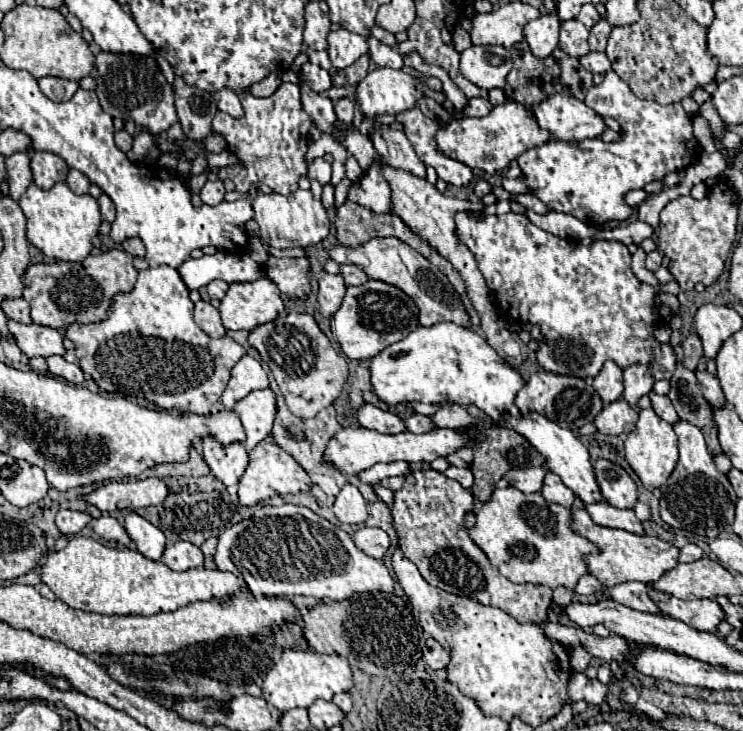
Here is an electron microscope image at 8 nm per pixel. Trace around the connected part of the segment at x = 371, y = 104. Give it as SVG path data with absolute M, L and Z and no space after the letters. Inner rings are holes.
M378 67L358 83L356 91L356 107L360 109L362 115L374 117L374 115L384 115L384 113L402 113L408 109L414 109L418 101L424 97L424 91L420 89L422 81L414 75L404 73L402 69L390 69L390 67Z

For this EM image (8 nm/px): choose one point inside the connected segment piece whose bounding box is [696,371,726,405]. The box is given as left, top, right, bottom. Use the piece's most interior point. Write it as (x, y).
(710, 387)

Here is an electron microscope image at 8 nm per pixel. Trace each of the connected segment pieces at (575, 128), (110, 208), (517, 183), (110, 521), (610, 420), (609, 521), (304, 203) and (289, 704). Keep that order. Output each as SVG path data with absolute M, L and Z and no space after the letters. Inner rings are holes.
M552 93L530 107L532 117L540 129L550 131L558 141L580 143L584 139L600 137L606 129L602 117L572 95Z
M100 195L98 197L98 205L100 205L100 213L102 213L102 219L106 219L106 221L114 221L114 203L112 203L112 199L108 197L108 195Z
M504 179L502 181L502 187L510 193L528 193L528 187L522 179Z
M102 515L102 517L94 519L92 529L94 529L104 541L114 541L114 543L118 543L118 545L132 547L132 539L128 537L124 525L122 525L118 519L110 517L110 515Z
M618 399L606 405L594 423L598 431L604 435L626 435L636 427L636 421L638 411L624 399Z
M598 501L598 503L584 505L584 511L592 517L592 521L596 525L626 529L626 531L632 531L632 533L644 533L642 523L636 519L636 515L634 515L632 509L622 511L622 509L610 507L606 501Z
M296 189L288 197L280 193L268 193L268 195L258 195L252 199L252 207L256 213L256 223L260 225L260 239L270 243L276 249L288 249L294 245L300 247L310 247L326 239L330 231L330 221L328 213L322 205L322 201L314 199L312 191L308 189Z
M284 649L282 657L266 673L262 683L262 699L274 705L278 711L286 713L294 707L310 707L316 699L332 701L336 693L350 691L352 671L346 659L340 655L320 655L316 651L296 651Z

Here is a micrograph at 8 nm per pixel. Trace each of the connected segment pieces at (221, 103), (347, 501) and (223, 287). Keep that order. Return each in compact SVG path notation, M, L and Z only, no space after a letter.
M224 87L224 89L218 91L218 93L214 93L214 99L216 99L218 109L224 111L224 113L228 113L230 117L238 119L238 117L244 115L242 105L240 105L240 101L238 101L238 95L236 95L234 91L230 91L228 87Z
M344 485L334 501L334 513L342 523L364 523L368 517L366 501L354 485Z
M216 279L216 281L212 281L212 283L208 283L208 295L212 297L212 299L222 299L224 295L226 295L226 291L228 291L228 283L226 281L220 281L220 279Z

